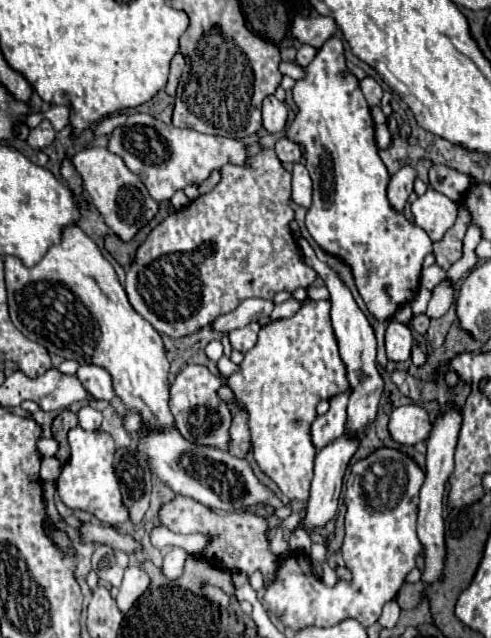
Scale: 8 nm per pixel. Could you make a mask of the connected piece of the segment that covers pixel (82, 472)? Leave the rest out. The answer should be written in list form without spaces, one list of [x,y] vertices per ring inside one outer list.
[[[76,426],[68,432],[68,444],[70,444],[70,460],[64,464],[64,468],[56,480],[60,500],[70,510],[88,512],[104,524],[116,526],[120,522],[126,522],[128,510],[122,504],[120,486],[116,480],[113,466],[116,446],[114,446],[112,436],[104,430],[90,432],[90,430],[82,430],[80,426]]]

